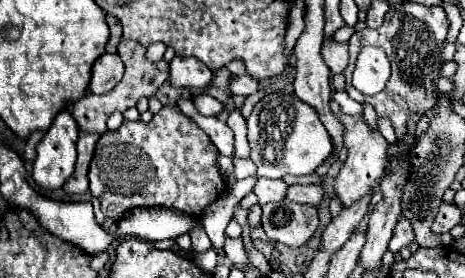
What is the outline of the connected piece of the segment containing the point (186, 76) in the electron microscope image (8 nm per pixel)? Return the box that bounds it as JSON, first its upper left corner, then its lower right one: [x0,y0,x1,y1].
[170,56,210,86]

